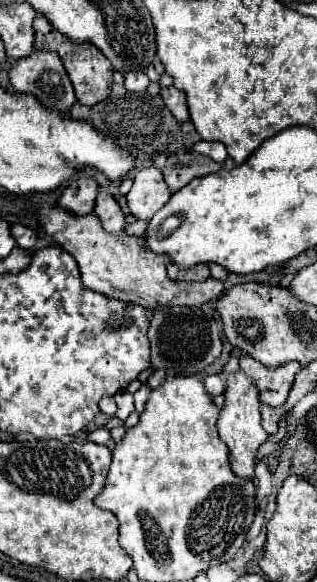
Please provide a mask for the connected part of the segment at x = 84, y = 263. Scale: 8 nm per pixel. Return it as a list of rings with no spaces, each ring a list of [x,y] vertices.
[[[44,205],[40,207],[38,215],[46,233],[52,233],[52,239],[76,259],[82,275],[82,285],[86,285],[86,289],[92,289],[100,295],[124,303],[142,305],[144,309],[156,309],[156,307],[176,307],[176,305],[200,307],[208,301],[218,299],[224,291],[224,281],[212,277],[206,279],[204,283],[170,281],[164,267],[164,255],[148,251],[144,245],[144,237],[130,237],[124,231],[106,233],[102,225],[98,225],[94,213],[86,217],[74,217],[64,209]]]

